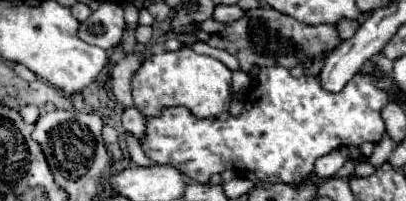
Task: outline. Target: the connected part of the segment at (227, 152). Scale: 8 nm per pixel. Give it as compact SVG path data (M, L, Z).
M264 67L264 69L260 69L258 81L262 81L262 93L256 91L254 95L250 95L248 107L246 107L238 117L226 117L226 121L224 121L224 119L198 119L198 117L194 117L194 115L192 115L188 109L184 109L184 107L170 107L170 109L166 109L160 117L148 119L148 123L146 123L146 139L144 139L144 143L142 143L144 153L146 153L154 163L158 163L158 165L170 165L170 163L174 163L174 167L178 167L186 177L190 177L190 179L194 179L194 181L200 181L200 183L208 181L210 175L214 175L214 173L222 173L224 169L250 171L252 175L256 175L260 181L266 181L266 183L302 183L302 181L306 181L306 179L310 179L310 177L314 175L314 163L316 163L316 159L320 159L320 157L324 157L324 155L328 155L330 151L340 149L340 147L356 147L356 145L360 145L360 143L364 143L364 141L378 143L378 141L382 139L382 135L386 133L386 125L384 125L380 113L382 113L382 107L386 107L386 103L388 103L388 95L386 95L384 91L378 91L378 87L374 87L374 79L372 79L370 75L364 75L364 73L354 75L354 79L348 81L346 87L344 87L340 93L328 93L328 91L324 91L324 89L320 87L320 83L318 83L318 77L306 77L306 75L302 75L302 77L296 79L296 77L292 77L290 71L284 69L284 67Z

